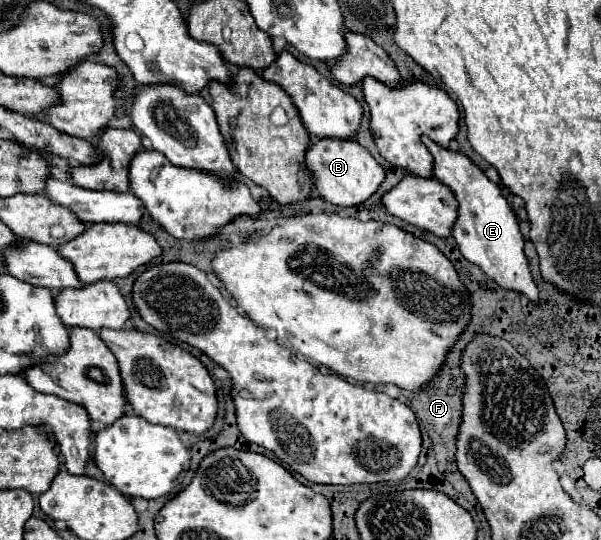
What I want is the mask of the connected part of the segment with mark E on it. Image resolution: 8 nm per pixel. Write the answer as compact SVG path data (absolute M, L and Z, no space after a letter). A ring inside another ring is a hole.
M423 138L423 144L433 156L433 176L449 186L457 198L457 220L451 236L455 238L463 258L479 266L501 288L525 294L529 300L539 302L539 290L531 278L527 258L523 254L523 236L519 232L517 216L509 202L501 194L499 184L491 182L465 154L437 146L431 138Z

